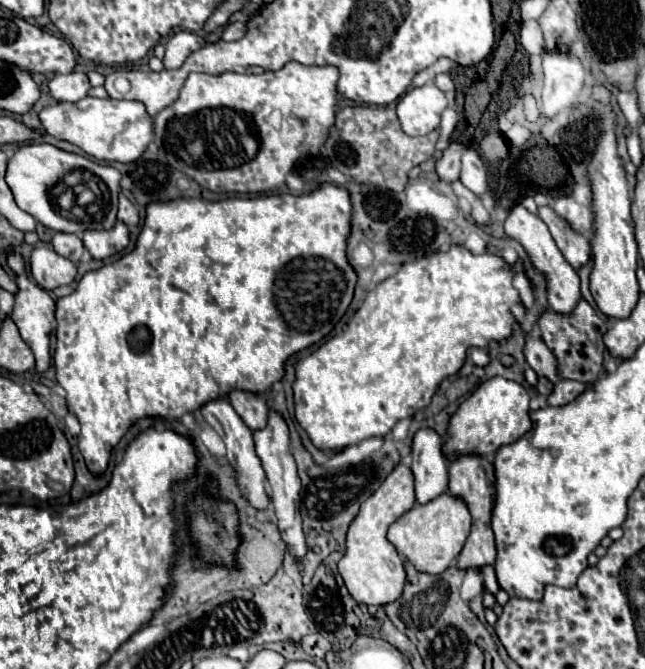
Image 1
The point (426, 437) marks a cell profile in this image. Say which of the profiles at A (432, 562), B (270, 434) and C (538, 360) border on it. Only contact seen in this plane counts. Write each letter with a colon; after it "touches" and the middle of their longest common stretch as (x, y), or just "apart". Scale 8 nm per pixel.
A: touches (433, 498)
B: apart
C: apart

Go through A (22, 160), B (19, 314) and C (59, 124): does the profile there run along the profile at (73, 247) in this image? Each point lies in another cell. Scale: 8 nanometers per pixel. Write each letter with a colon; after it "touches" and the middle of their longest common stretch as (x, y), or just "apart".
A: touches (67, 232)
B: apart
C: apart

